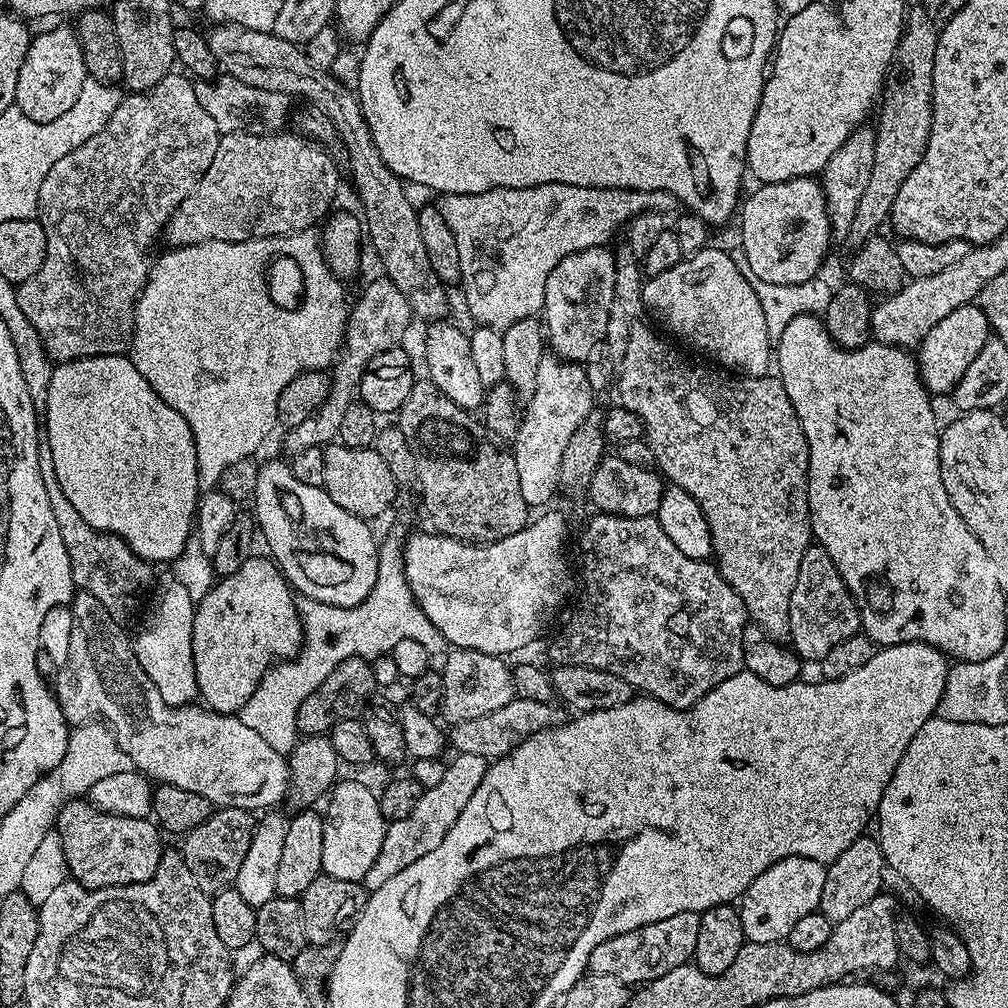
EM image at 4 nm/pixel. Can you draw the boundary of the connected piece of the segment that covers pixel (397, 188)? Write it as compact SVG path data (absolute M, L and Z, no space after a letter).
M223 22L215 26L217 28L213 32L207 33L208 45L214 53L217 65L227 75L258 90L275 90L277 94L286 94L293 98L301 96L313 104L316 112L330 118L337 132L342 134L343 151L348 151L348 172L352 175L356 196L364 207L362 220L366 225L366 236L367 239L368 236L372 239L372 248L384 267L383 275L394 282L398 290L402 290L417 321L443 321L448 312L449 289L430 267L430 257L426 254L422 230L418 226L420 214L417 205L412 205L405 181L395 176L382 162L382 154L378 154L378 146L364 117L364 111L360 109L359 95L353 89L351 92L336 74L310 66L301 45L286 42L271 30L259 32Z

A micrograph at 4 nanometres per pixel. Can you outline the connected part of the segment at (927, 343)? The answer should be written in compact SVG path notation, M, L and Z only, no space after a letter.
M973 302L966 306L958 306L958 310L950 310L930 334L918 345L918 367L920 369L920 381L929 393L951 393L958 386L958 382L966 374L966 366L978 358L978 350L986 346L990 338L990 329L986 314L980 308L979 303Z

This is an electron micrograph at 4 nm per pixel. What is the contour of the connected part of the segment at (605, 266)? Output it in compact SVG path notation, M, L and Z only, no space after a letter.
M608 246L578 250L558 262L546 278L546 294L542 309L542 320L546 325L546 340L551 351L561 360L584 362L594 346L605 343L606 324L610 322L610 302L614 302L614 274L616 258Z

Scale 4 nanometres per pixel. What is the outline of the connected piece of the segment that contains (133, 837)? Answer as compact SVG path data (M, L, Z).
M77 798L64 803L56 816L54 832L61 840L62 852L65 854L67 875L86 889L120 888L123 884L141 884L146 882L158 870L160 853L160 836L162 832L151 819L126 818L118 814L102 812L84 798Z

